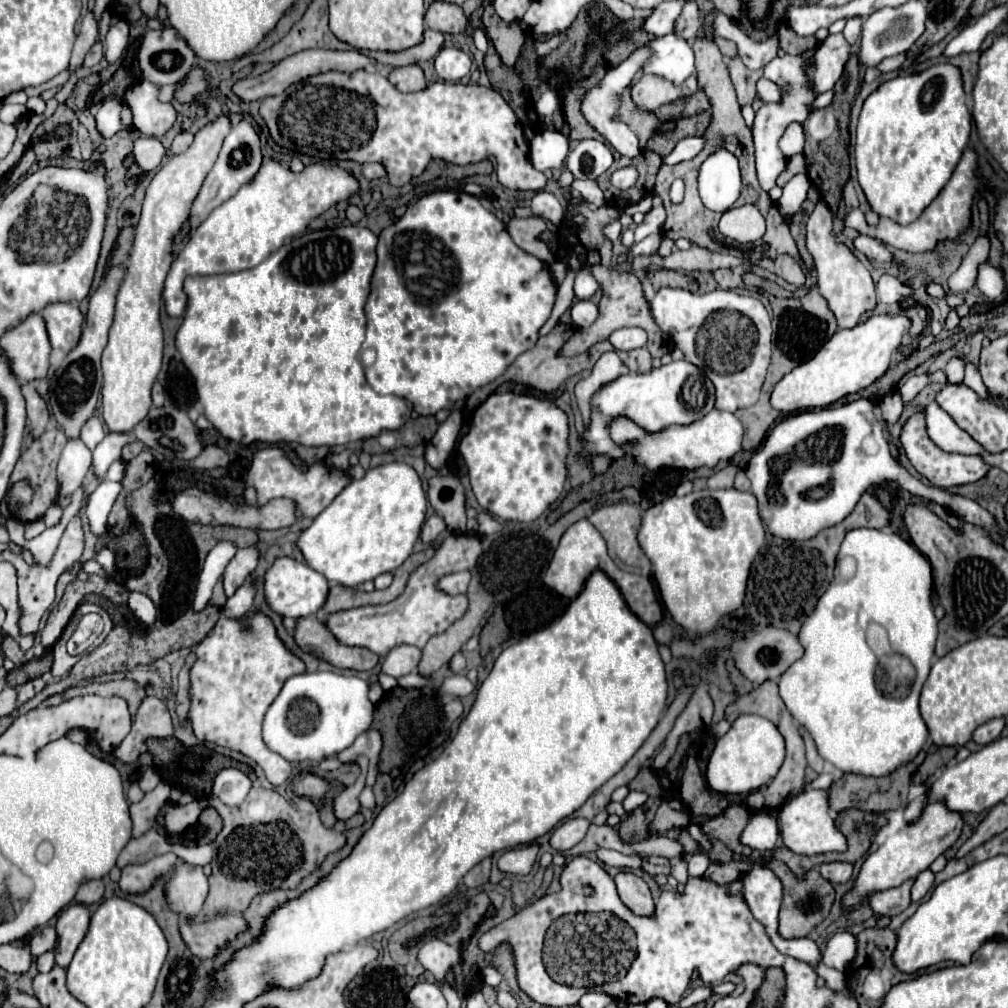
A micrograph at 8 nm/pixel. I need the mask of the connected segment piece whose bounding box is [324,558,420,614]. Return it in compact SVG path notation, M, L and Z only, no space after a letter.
M408 558L400 568L394 570L394 582L392 582L388 588L384 588L384 590L362 592L362 590L358 590L358 588L332 586L324 610L326 610L328 614L334 614L334 612L342 612L342 610L352 610L352 608L358 608L358 606L392 602L394 598L398 598L398 594L402 594L402 590L406 588L406 582L408 582L408 578L410 578L410 574L412 574L418 566L420 566L420 564L418 564L414 558Z

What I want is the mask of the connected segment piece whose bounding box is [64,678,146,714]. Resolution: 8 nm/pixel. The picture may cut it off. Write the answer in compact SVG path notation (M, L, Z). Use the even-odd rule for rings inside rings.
M110 680L110 682L92 682L92 684L86 684L86 686L76 686L76 688L68 688L64 692L64 698L76 698L76 696L84 696L84 694L100 694L100 696L122 696L128 706L130 706L130 712L136 714L140 702L144 700L146 696L146 690L144 686L136 684L134 680Z

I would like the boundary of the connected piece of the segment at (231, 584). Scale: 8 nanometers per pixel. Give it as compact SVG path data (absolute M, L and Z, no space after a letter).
M256 546L238 548L236 556L230 560L230 564L226 566L226 572L224 572L226 596L232 596L246 582L246 578L256 570L258 560L260 560L260 552Z

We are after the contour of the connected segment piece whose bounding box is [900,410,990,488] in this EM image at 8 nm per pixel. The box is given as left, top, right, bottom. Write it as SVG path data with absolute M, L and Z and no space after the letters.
M924 410L918 414L914 414L912 418L906 422L900 440L902 440L902 444L904 444L906 456L910 458L912 466L914 466L914 468L924 476L924 478L928 478L934 486L940 486L940 488L950 488L950 486L956 486L956 484L976 482L976 480L980 480L980 478L988 472L988 468L990 468L988 464L982 462L980 456L948 454L948 452L942 452L938 446L934 446L934 443L930 440L926 432Z

